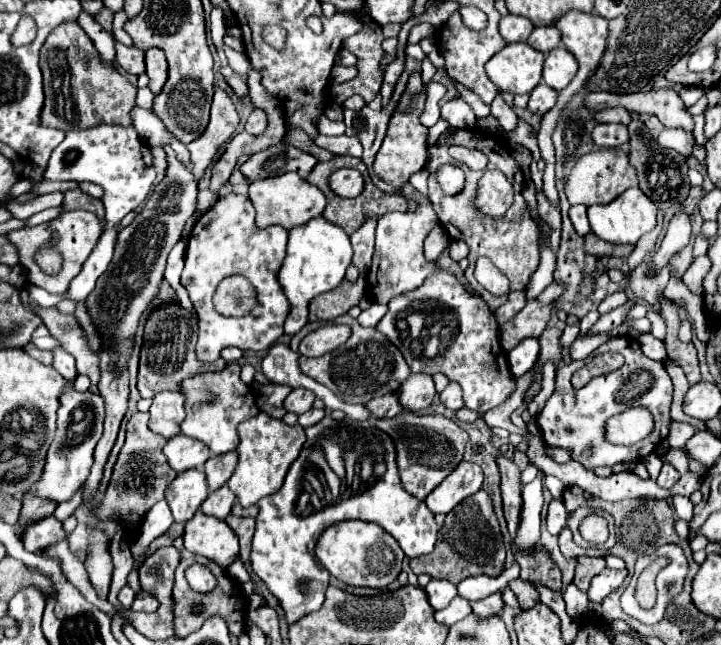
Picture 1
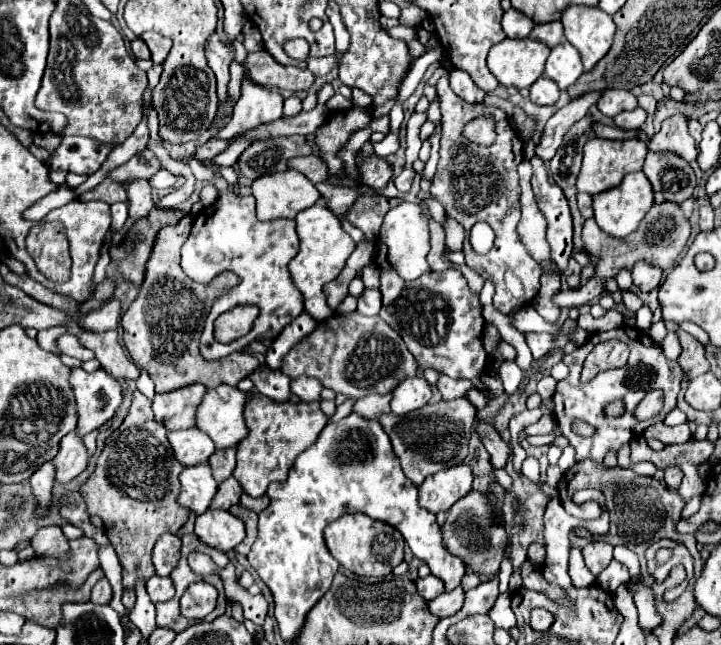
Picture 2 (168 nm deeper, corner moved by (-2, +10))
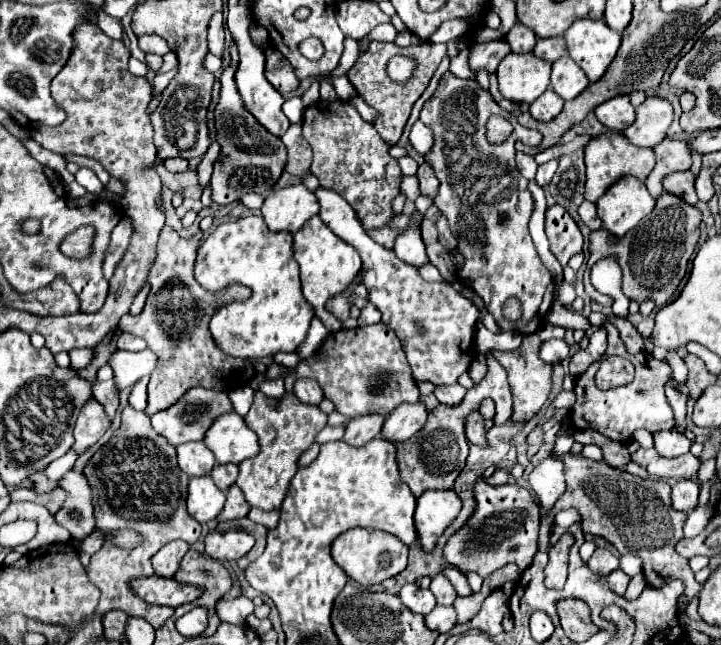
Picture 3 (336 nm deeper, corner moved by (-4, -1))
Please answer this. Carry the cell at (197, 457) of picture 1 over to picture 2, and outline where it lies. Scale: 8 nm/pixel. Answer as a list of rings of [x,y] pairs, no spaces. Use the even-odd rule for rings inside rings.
[[[197,427],[183,429],[183,431],[171,431],[167,433],[167,439],[171,443],[175,459],[185,467],[205,463],[215,451],[213,441]]]

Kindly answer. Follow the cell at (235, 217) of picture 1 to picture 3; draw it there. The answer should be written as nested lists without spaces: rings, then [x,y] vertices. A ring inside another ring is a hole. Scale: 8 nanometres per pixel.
[[[247,216],[235,222],[217,224],[211,236],[203,242],[203,246],[197,252],[195,278],[207,292],[219,292],[231,284],[243,284],[251,290],[251,296],[247,300],[227,304],[223,310],[217,310],[217,314],[211,318],[211,334],[223,352],[245,360],[273,358],[277,352],[295,352],[307,336],[311,318],[315,314],[311,304],[301,294],[299,264],[293,258],[293,234],[271,232],[261,216]]]

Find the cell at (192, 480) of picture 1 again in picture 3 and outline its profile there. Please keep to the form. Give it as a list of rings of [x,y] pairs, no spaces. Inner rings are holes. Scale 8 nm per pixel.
[[[211,476],[191,478],[187,508],[197,522],[209,522],[219,516],[225,506],[225,494],[213,484]]]

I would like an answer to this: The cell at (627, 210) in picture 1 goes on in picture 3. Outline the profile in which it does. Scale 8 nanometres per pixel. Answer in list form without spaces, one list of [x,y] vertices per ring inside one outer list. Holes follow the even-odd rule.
[[[621,176],[607,188],[595,206],[599,218],[603,220],[603,228],[615,236],[625,236],[653,210],[655,200],[639,178]]]

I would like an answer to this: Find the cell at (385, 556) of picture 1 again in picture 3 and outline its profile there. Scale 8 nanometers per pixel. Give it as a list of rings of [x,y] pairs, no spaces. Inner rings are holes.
[[[367,528],[347,530],[339,538],[335,538],[331,554],[333,560],[347,572],[347,576],[359,582],[361,586],[381,584],[383,580],[403,572],[407,566],[407,546],[397,536],[381,530],[367,530]]]

